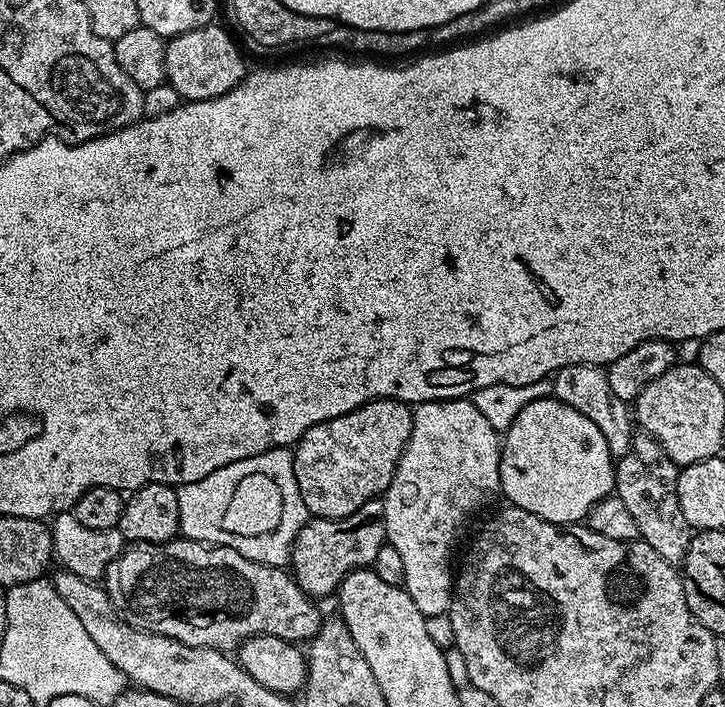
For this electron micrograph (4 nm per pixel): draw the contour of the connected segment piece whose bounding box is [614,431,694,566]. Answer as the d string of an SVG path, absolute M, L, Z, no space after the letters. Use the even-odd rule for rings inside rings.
M637 431L630 442L630 450L615 461L616 486L614 494L622 498L622 503L634 514L638 526L638 537L658 554L667 564L683 565L694 530L682 515L678 506L676 483L680 468L660 449L660 444L646 432Z

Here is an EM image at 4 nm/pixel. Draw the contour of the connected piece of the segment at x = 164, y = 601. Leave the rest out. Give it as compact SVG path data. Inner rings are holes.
M177 538L167 540L165 544L125 547L119 558L108 564L102 587L108 591L117 614L132 628L165 636L186 646L216 648L225 654L239 649L240 643L252 636L308 642L322 623L322 615L312 605L315 603L283 567L272 568L268 564L259 564L250 558L242 558L238 550L221 544L203 544L201 540Z

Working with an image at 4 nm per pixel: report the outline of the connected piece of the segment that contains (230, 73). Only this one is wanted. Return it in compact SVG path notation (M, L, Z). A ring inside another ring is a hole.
M213 22L202 26L198 30L178 34L171 37L164 45L164 75L167 83L171 84L185 101L218 98L222 94L234 90L234 86L238 86L244 81L246 75L244 56L240 53L239 46L232 41L231 34L226 29L219 28L218 24Z

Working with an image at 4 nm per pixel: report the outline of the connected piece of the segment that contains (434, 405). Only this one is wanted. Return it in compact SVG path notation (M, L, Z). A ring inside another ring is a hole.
M471 399L428 400L415 405L412 429L402 458L394 470L394 478L384 491L384 517L386 518L387 543L398 550L405 568L403 589L414 598L414 606L425 618L447 613L454 591L454 564L452 547L460 527L491 498L500 492L501 433L486 422L486 417L474 406Z

